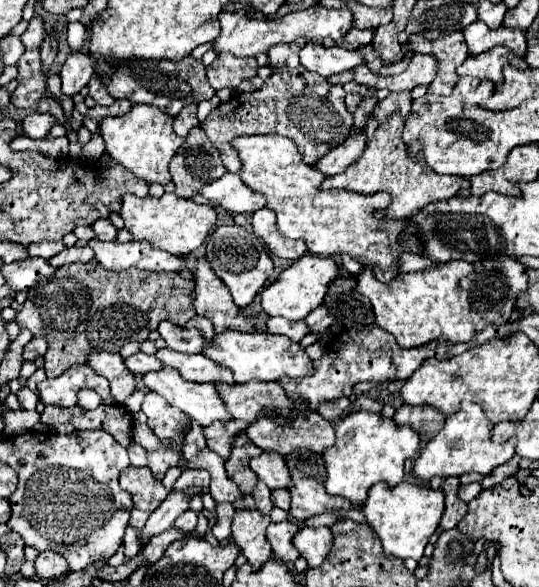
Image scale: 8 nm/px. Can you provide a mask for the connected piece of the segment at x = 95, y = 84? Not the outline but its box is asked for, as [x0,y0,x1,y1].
[88,70,114,106]

